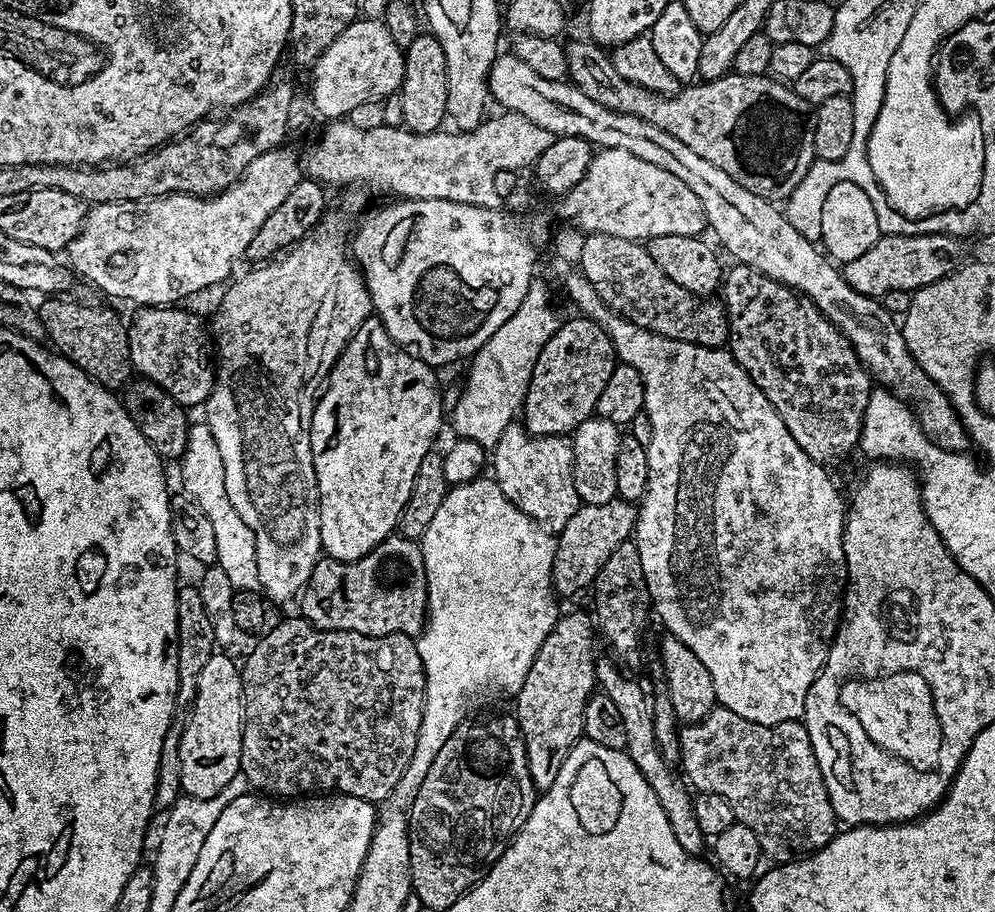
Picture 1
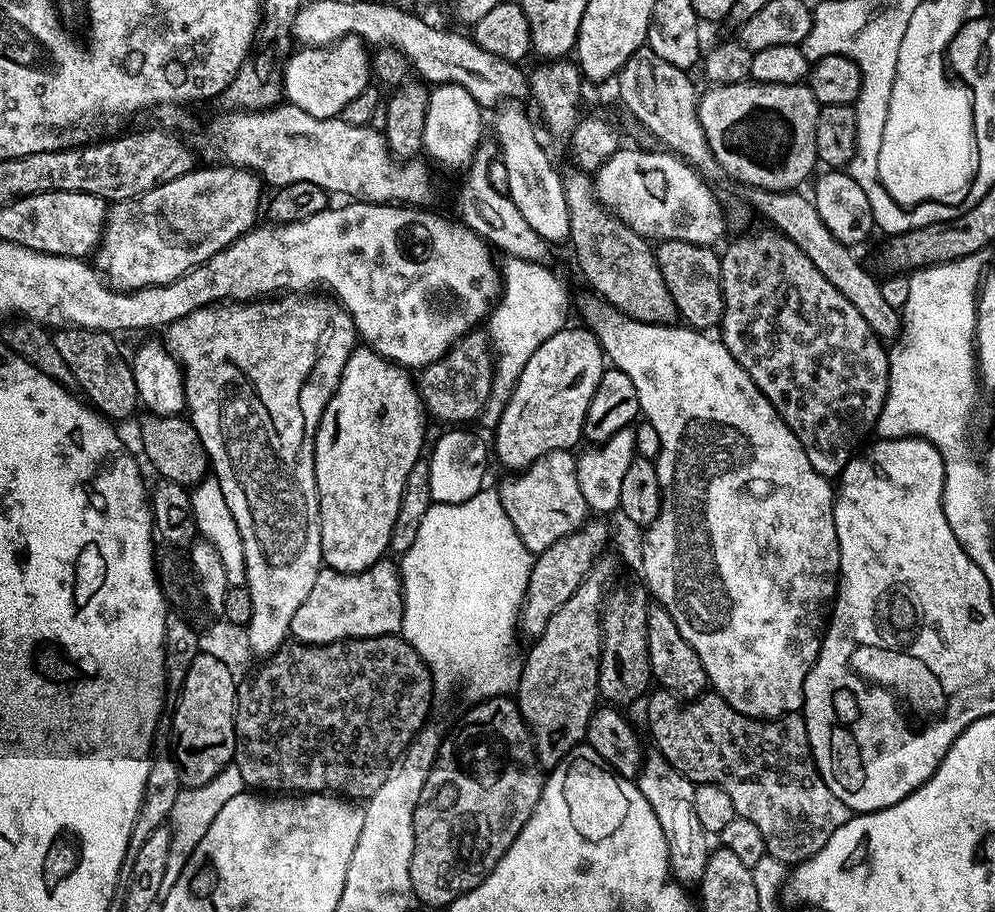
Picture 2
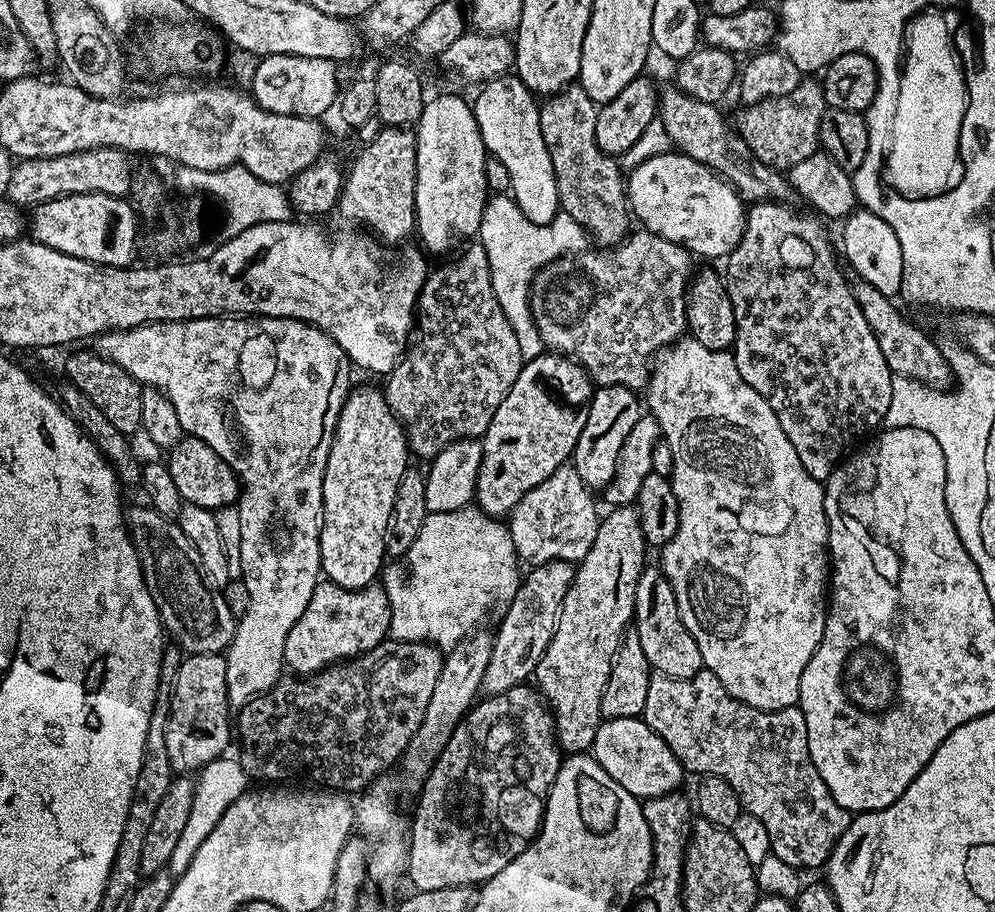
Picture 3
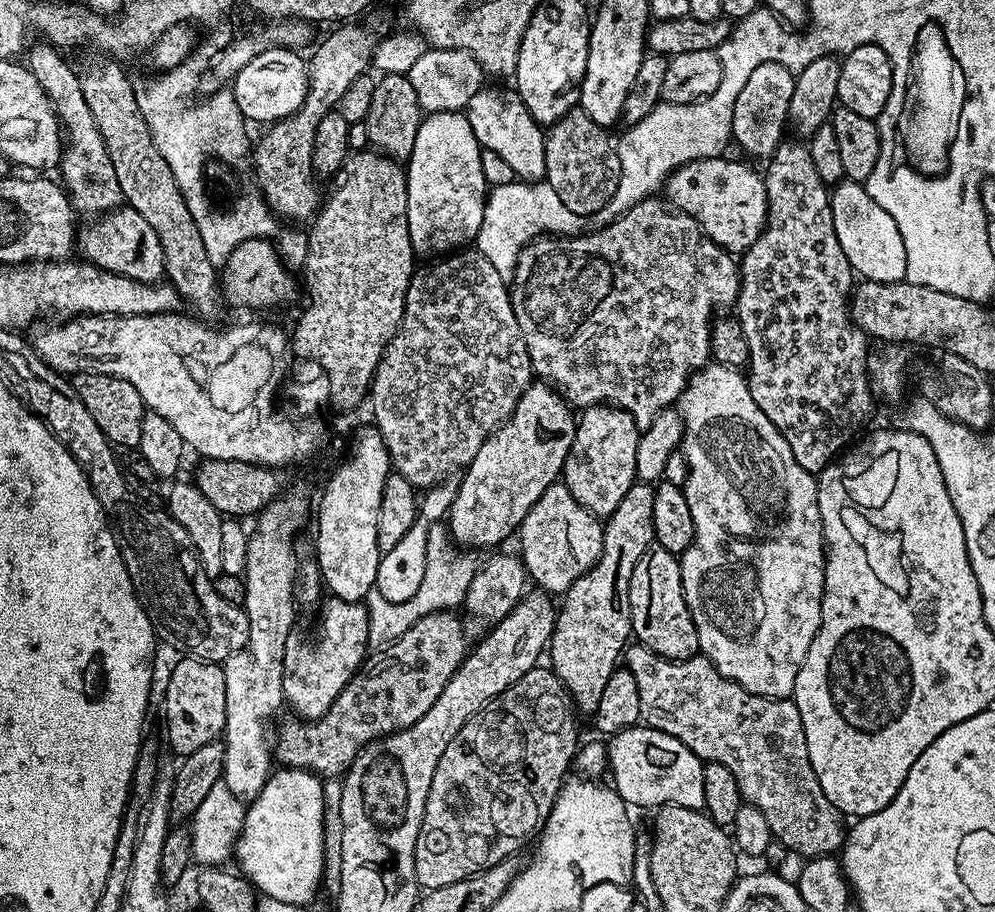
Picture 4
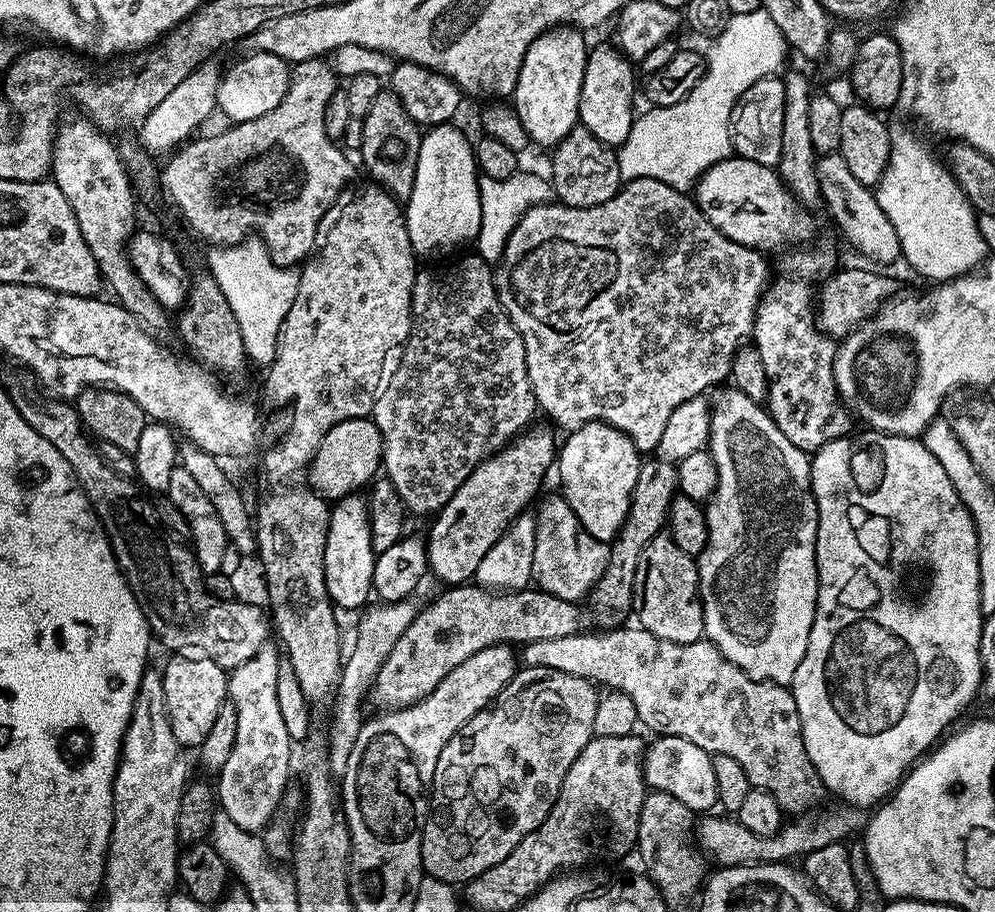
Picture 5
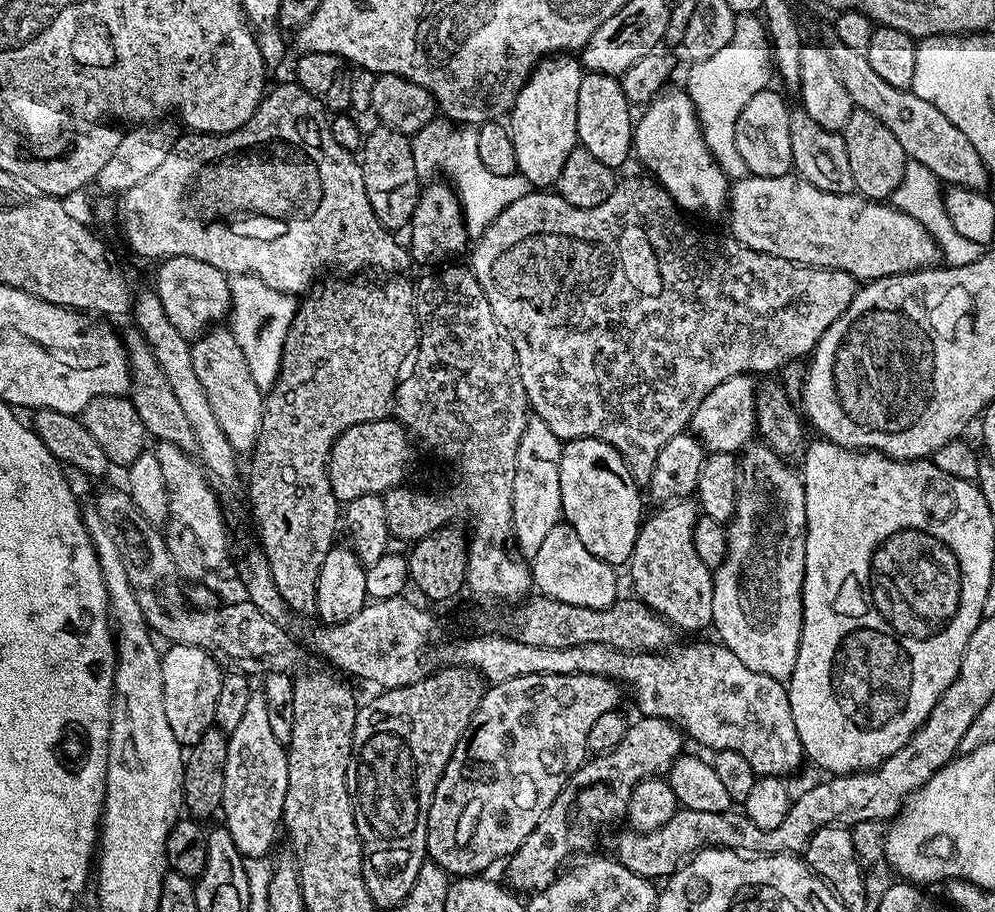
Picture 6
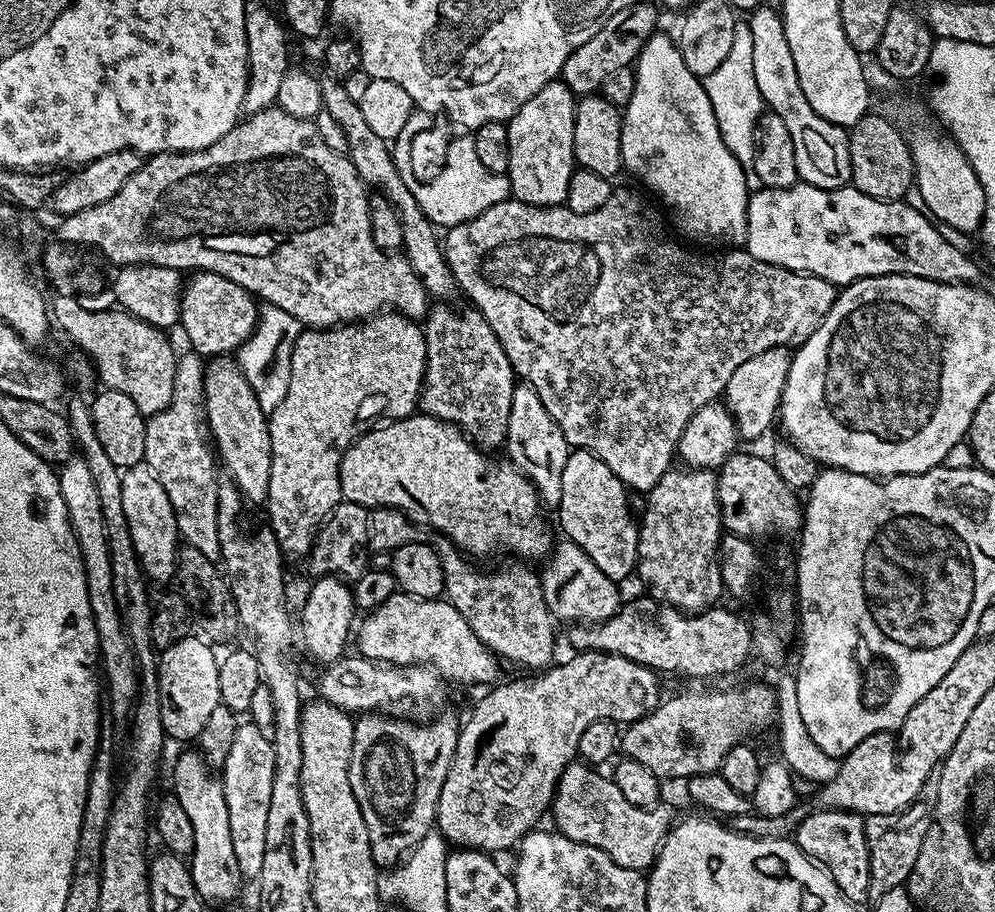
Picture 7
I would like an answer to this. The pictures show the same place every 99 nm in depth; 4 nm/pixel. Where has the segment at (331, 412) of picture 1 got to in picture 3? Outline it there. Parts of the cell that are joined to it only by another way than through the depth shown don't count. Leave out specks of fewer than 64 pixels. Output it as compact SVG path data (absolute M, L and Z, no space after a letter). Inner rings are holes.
M360 388L349 391L348 397L344 399L344 405L340 411L340 416L336 420L336 432L332 436L332 445L330 446L330 454L328 455L328 465L326 466L326 474L322 482L322 498L324 499L324 521L320 527L320 566L323 575L329 581L343 588L365 588L368 584L373 583L377 579L376 575L380 572L380 563L386 560L384 551L384 535L388 529L390 522L390 514L394 506L394 494L398 494L398 478L402 478L402 474L410 467L410 449L408 447L408 433L404 431L404 426L400 420L390 410L390 406L386 402L383 391L377 388Z

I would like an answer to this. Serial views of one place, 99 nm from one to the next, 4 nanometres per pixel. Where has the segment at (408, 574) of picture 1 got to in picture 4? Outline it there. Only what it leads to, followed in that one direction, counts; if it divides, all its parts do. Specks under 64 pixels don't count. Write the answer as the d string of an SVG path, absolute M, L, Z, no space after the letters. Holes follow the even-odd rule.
M328 598L323 601L323 608L324 613L320 616L320 625L316 628L313 640L303 640L296 630L286 638L282 678L284 698L287 707L292 707L297 712L293 713L304 722L320 720L330 710L330 706L334 706L334 698L342 694L370 652L370 622L368 609L363 603Z

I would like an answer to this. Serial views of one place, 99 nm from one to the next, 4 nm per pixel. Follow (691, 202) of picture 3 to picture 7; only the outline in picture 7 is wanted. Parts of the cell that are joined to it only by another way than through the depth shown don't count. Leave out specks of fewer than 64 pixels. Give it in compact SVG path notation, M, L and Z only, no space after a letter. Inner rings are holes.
M797 182L789 188L757 189L748 198L746 251L762 262L806 272L837 286L867 276L917 276L943 284L979 281L979 266L908 202L875 200L851 186L819 188Z

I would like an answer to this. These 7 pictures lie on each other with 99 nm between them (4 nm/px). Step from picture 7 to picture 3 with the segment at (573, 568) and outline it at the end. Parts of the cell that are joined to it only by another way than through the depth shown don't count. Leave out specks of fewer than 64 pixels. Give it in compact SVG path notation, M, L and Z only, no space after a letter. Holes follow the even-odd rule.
M571 463L554 470L546 482L538 482L538 486L534 486L534 490L527 492L522 502L512 508L506 520L517 557L528 566L551 560L580 561L590 546L594 546L602 519L601 513L596 513L592 496L593 489L586 487L582 478L578 478L578 470Z

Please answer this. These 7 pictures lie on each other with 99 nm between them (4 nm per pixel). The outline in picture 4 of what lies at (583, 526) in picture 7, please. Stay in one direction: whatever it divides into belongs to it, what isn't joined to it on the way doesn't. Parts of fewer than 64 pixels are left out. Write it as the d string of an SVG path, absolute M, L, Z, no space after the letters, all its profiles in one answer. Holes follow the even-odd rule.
M594 404L579 413L574 442L564 463L562 482L574 498L597 518L607 518L622 502L626 490L637 483L636 455L641 429L626 410L610 404Z

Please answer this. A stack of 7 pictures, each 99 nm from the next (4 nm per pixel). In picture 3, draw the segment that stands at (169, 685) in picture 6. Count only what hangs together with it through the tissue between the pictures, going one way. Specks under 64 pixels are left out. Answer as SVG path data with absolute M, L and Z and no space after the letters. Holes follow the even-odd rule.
M198 652L185 655L180 663L174 686L174 698L170 718L166 722L166 751L170 754L170 766L176 774L196 774L201 768L214 762L229 751L228 743L234 740L234 724L228 721L230 705L226 686L226 659L219 652Z

